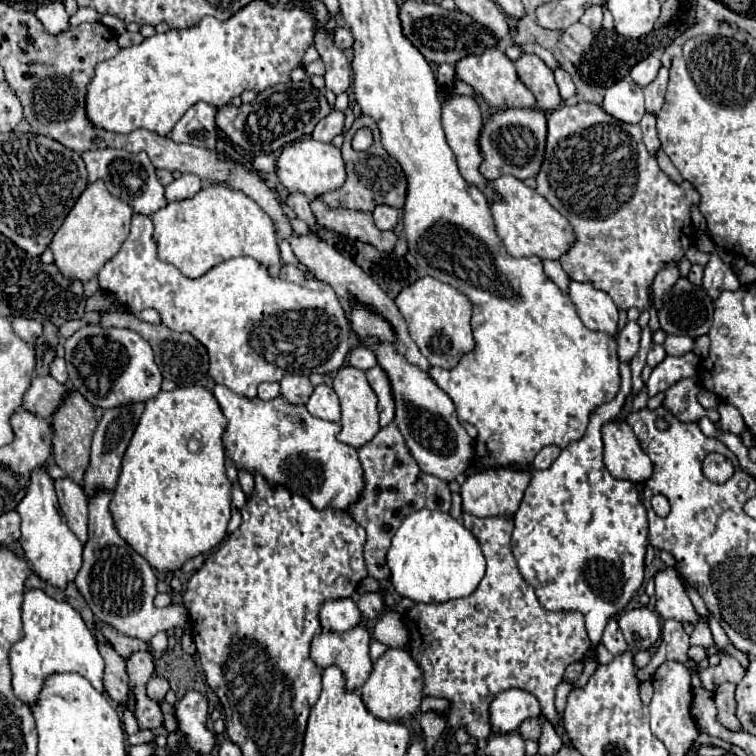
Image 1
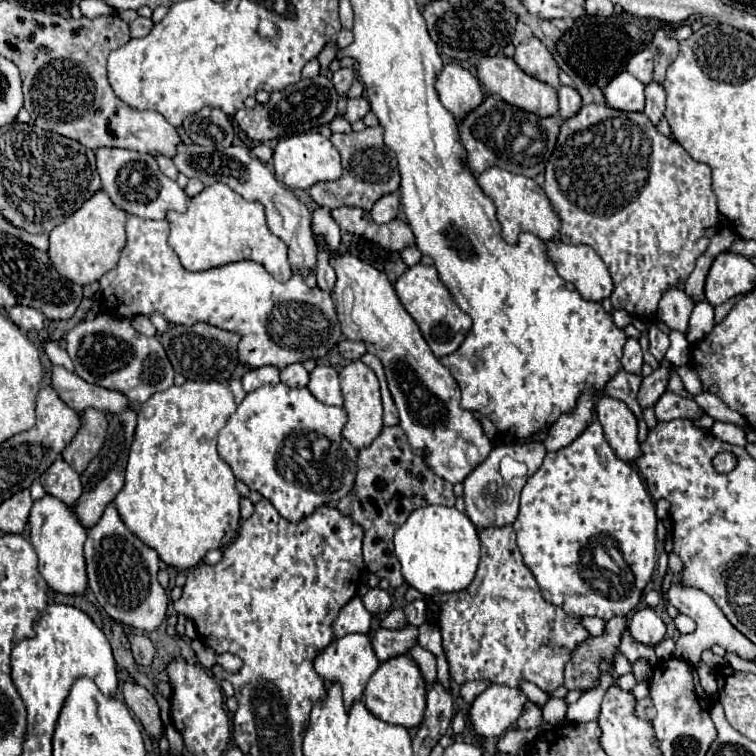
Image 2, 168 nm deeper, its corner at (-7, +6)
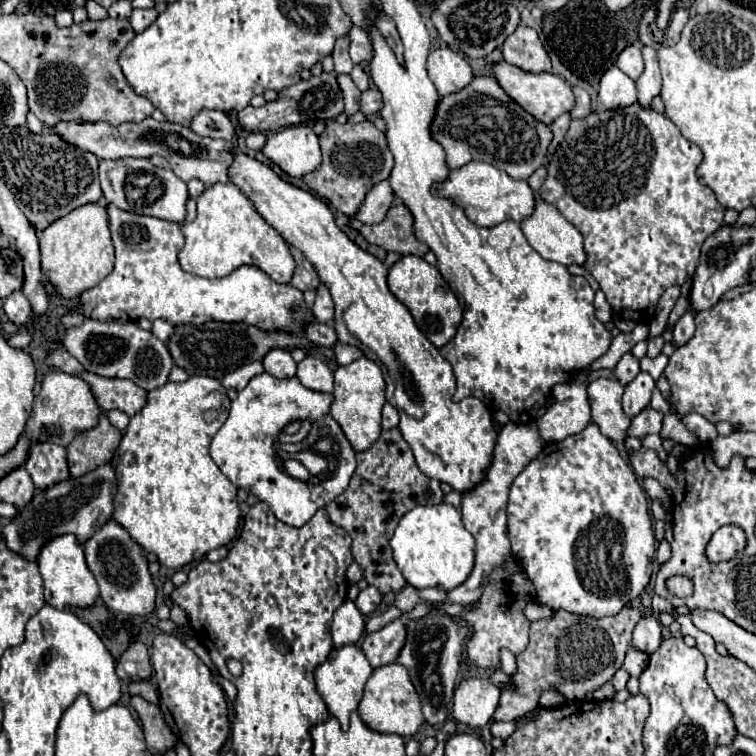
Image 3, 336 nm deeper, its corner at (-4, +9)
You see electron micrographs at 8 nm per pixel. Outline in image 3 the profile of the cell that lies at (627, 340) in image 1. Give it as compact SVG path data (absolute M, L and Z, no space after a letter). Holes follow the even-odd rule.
M630 352L624 354L624 356L620 358L620 362L616 364L616 368L614 368L614 374L616 374L616 378L618 378L618 382L620 382L622 386L626 386L628 382L632 382L632 380L638 376L638 372L640 372L638 358L632 356Z

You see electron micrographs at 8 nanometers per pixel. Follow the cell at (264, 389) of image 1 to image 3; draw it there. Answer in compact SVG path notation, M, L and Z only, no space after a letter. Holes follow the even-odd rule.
M258 360L258 362L250 362L250 364L242 366L242 368L236 368L232 374L228 374L228 376L222 380L222 386L224 386L224 388L234 388L234 390L244 390L246 384L248 384L254 376L258 376L258 374L262 374L262 372L264 372L264 366L262 366L260 360Z

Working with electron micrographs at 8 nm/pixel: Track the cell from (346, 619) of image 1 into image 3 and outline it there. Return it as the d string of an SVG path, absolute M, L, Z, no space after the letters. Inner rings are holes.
M346 600L332 618L332 640L334 646L344 646L344 642L358 642L364 634L364 616L352 600Z

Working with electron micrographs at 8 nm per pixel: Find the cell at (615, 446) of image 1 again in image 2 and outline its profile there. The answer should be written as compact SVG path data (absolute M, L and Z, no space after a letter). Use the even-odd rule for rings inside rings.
M599 395L597 405L597 419L603 425L607 443L615 451L615 455L623 461L635 461L641 453L637 441L637 419L631 409L609 395Z

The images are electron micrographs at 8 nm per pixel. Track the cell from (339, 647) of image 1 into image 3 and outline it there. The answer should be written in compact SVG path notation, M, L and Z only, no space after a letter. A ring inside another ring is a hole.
M346 644L346 646L334 648L330 652L330 656L326 658L326 662L322 662L314 670L316 688L318 688L320 696L324 698L328 712L338 718L342 730L348 730L348 718L358 708L362 692L364 692L364 684L366 684L370 674L372 674L372 666L370 666L368 658L364 656L364 652L356 644Z

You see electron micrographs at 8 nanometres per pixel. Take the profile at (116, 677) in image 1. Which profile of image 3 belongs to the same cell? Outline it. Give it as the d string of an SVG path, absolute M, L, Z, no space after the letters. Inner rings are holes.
M132 696L130 704L138 712L138 718L142 722L142 730L146 736L146 746L152 754L158 754L158 752L164 754L168 748L172 748L178 742L178 738L164 722L164 716L156 704L150 704L142 696Z

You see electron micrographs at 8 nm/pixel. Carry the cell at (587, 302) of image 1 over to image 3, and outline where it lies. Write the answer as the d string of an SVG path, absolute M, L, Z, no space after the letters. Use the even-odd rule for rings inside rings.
M536 198L536 208L534 214L522 220L522 232L528 238L528 244L548 262L558 262L562 266L570 266L570 264L578 264L584 266L586 262L586 252L584 252L584 238L582 234L554 208L548 206L546 202L542 202L540 198Z

